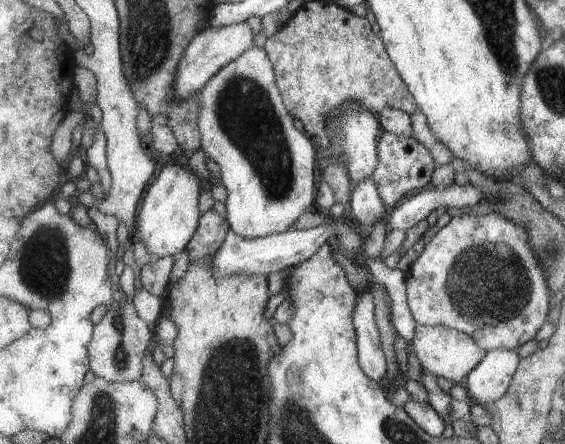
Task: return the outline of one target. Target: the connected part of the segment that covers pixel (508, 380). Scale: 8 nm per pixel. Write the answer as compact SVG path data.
M497 348L488 353L468 376L467 390L471 401L492 404L507 396L521 363L518 349Z

